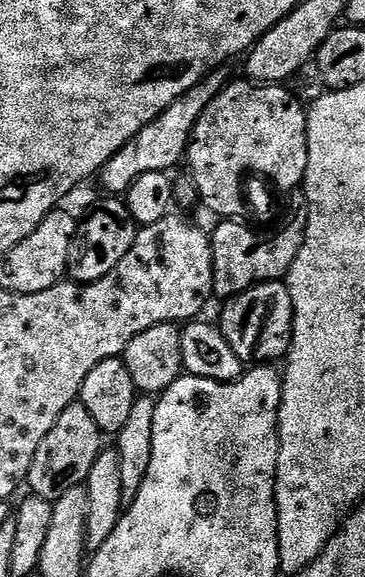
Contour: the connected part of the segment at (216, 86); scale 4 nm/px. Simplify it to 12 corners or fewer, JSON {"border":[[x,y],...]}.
{"border":[[216,68],[153,118],[97,176],[126,194],[182,165],[197,122],[229,83]]}

